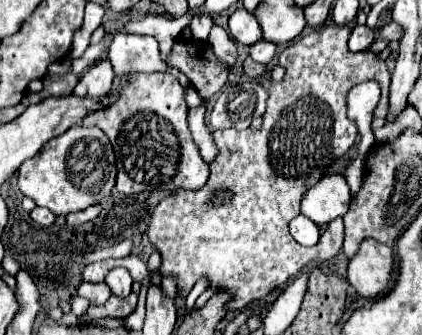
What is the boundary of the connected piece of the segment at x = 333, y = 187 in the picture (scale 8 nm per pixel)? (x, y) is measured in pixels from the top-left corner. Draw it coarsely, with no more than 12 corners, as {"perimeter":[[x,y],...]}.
{"perimeter":[[325,175],[301,201],[317,225],[343,217],[351,205],[343,175]]}

